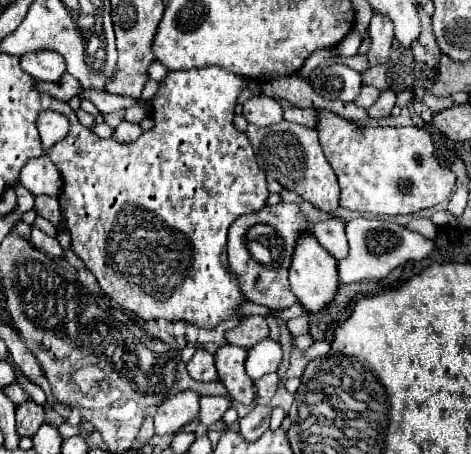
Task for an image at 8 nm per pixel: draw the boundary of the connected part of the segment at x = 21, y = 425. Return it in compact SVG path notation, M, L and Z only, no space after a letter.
M28 399L16 405L16 429L20 437L32 437L44 423L44 407Z

